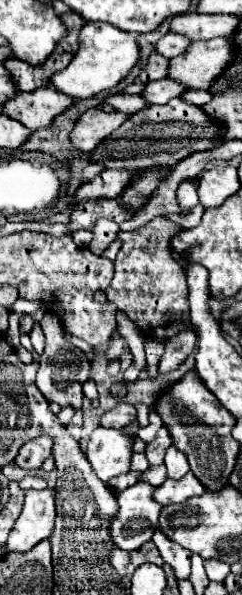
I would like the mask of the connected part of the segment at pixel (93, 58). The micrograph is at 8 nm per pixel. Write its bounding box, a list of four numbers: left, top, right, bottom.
[50,22,140,100]

